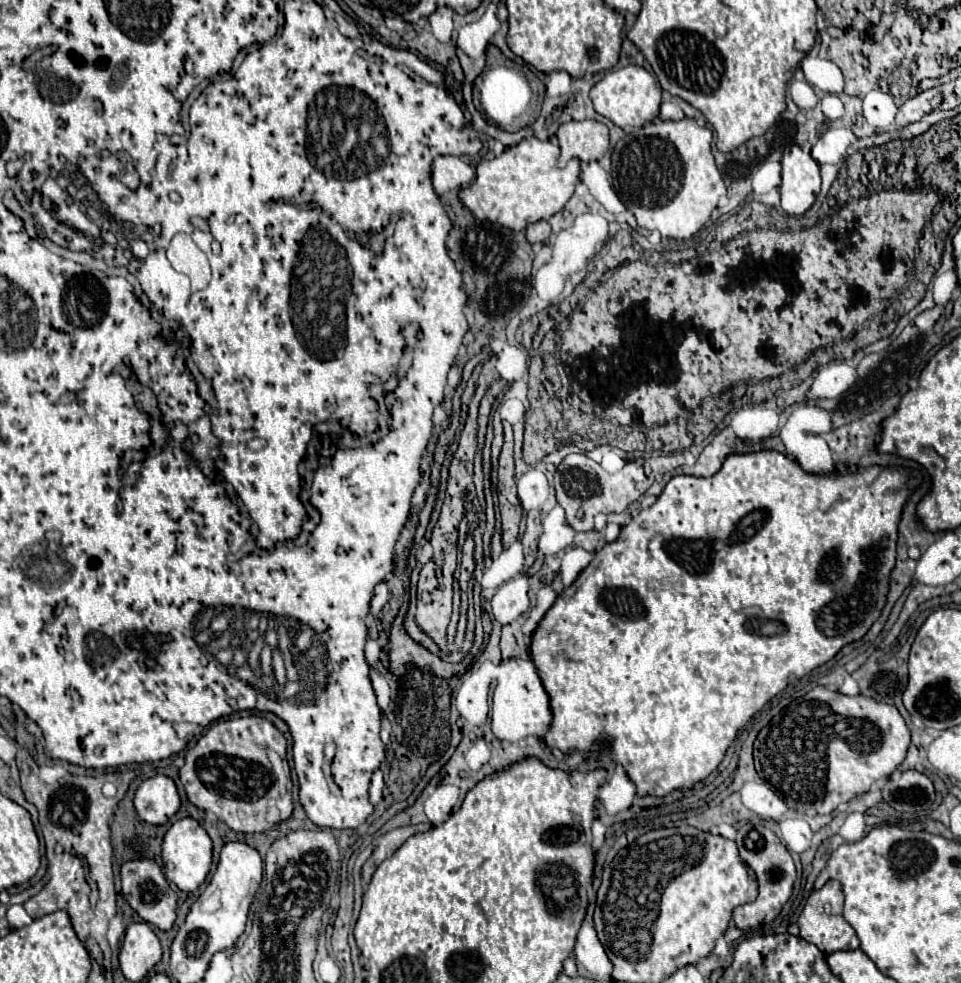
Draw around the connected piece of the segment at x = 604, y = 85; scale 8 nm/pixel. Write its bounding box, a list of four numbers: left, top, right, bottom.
[590,66,662,126]

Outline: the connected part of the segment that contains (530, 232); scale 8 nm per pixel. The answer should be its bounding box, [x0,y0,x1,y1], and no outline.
[526,220,552,244]

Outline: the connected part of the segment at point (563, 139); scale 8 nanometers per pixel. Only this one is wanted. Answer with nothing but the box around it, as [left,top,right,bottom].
[556,120,608,166]

